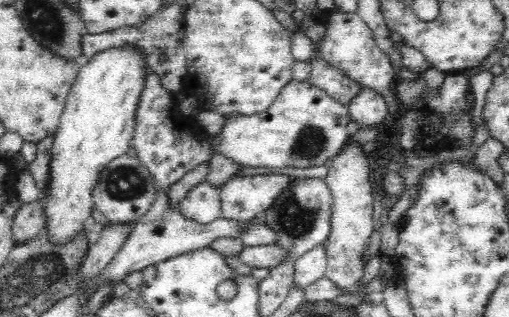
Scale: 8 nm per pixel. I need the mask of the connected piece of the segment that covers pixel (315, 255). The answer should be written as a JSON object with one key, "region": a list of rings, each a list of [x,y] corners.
{"region":[[[325,244],[316,246],[310,251],[304,252],[298,259],[294,259],[294,275],[292,286],[304,293],[308,285],[325,277],[327,268]]]}

